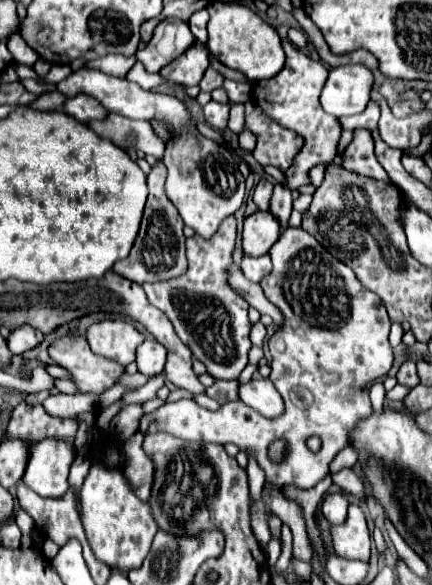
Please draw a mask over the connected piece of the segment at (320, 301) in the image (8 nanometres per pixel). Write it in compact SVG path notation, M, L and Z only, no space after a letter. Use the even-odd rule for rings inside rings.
M285 229L269 255L273 259L273 271L261 281L261 287L265 291L265 297L283 313L283 325L279 325L275 335L271 335L267 341L271 351L269 379L285 401L283 415L267 419L239 399L221 405L217 411L207 411L193 399L181 399L177 403L165 403L155 413L145 415L141 419L139 431L145 435L165 431L185 441L205 441L215 445L235 443L243 453L251 455L257 461L257 465L265 471L265 479L269 483L311 489L329 473L329 463L335 459L335 455L351 443L351 433L355 431L357 423L373 415L369 385L385 377L393 365L393 351L387 339L391 321L381 299L373 291L367 291L353 275L353 271L345 267L345 263L339 263L305 229ZM311 435L317 435L323 441L323 447L317 453L311 453L305 445L307 437ZM275 439L285 439L289 445L289 453L283 463L269 461L267 457L267 447Z

